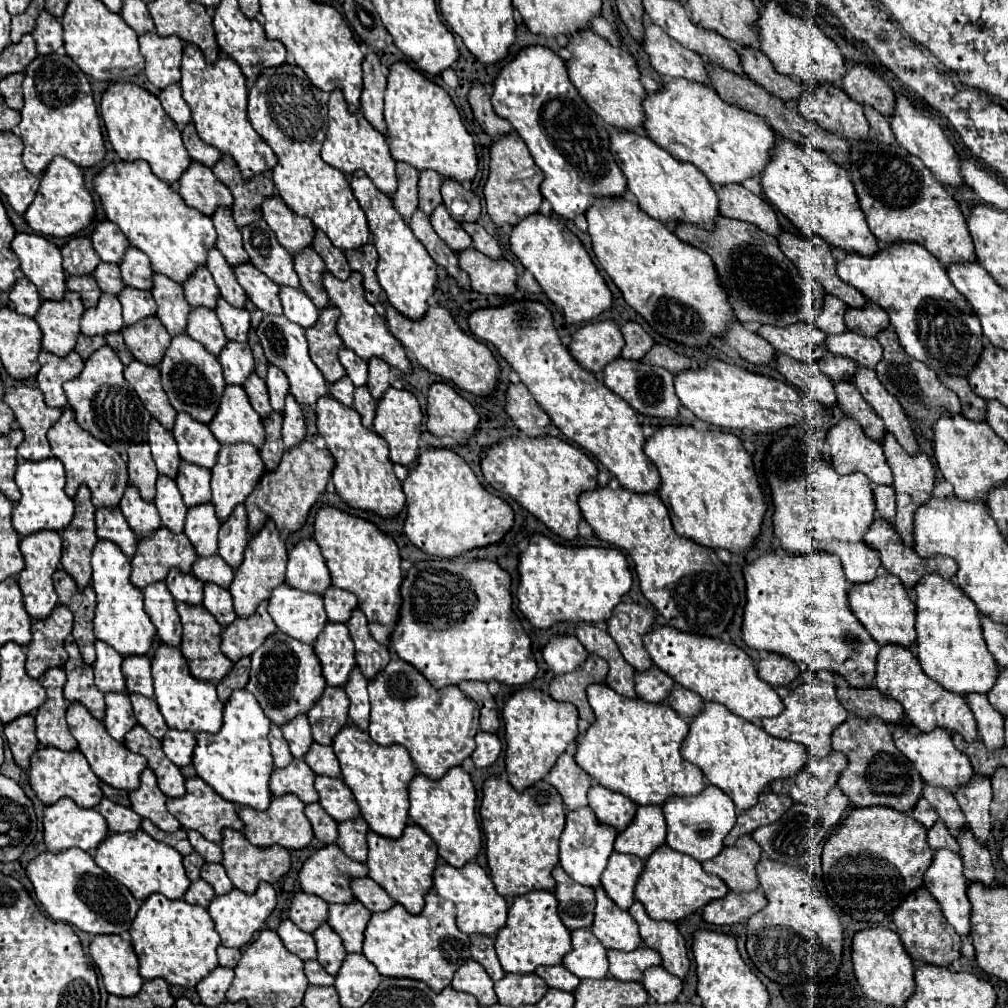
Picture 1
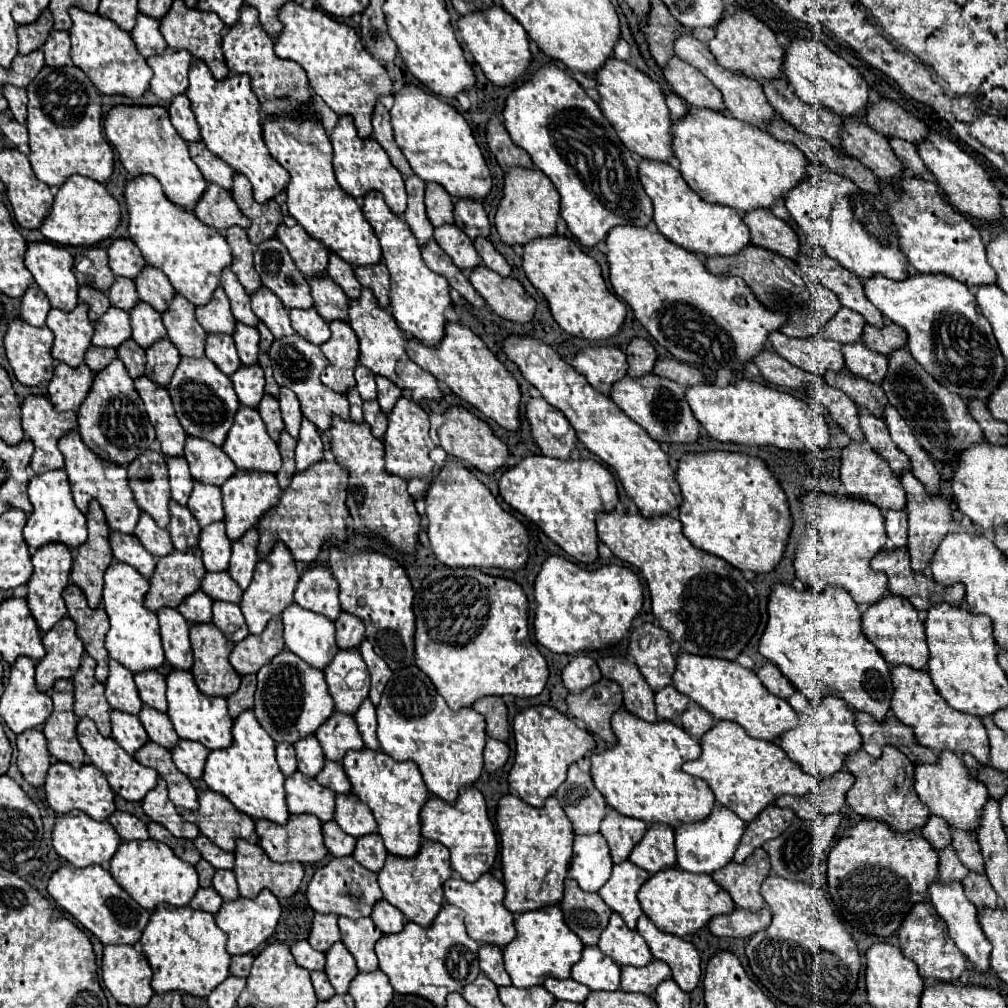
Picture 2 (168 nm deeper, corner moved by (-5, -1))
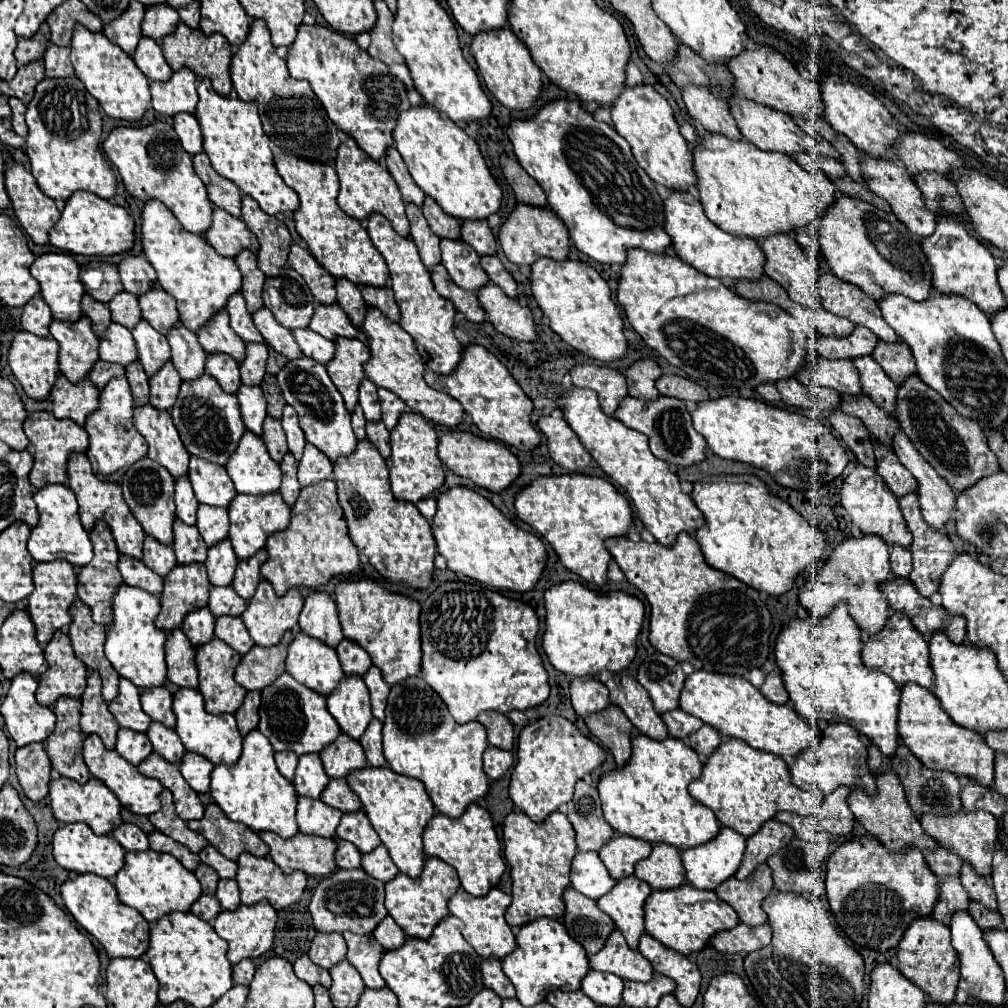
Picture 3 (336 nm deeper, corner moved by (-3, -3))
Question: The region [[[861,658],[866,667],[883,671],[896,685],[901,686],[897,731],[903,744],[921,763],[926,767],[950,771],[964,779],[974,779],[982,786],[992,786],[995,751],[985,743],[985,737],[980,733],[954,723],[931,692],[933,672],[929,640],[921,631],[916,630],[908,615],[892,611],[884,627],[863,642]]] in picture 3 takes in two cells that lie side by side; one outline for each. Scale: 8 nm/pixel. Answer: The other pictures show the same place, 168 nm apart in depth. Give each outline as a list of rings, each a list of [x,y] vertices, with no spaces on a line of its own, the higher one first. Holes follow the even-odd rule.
[[[892,611],[884,627],[863,642],[861,658],[866,667],[883,671],[896,685],[912,682],[929,689],[932,686],[933,672],[930,666],[928,637],[916,630],[908,615],[900,611]]]
[[[912,682],[901,686],[897,731],[903,744],[926,767],[947,770],[964,779],[974,779],[982,786],[992,786],[995,751],[980,733],[954,723],[929,688]]]

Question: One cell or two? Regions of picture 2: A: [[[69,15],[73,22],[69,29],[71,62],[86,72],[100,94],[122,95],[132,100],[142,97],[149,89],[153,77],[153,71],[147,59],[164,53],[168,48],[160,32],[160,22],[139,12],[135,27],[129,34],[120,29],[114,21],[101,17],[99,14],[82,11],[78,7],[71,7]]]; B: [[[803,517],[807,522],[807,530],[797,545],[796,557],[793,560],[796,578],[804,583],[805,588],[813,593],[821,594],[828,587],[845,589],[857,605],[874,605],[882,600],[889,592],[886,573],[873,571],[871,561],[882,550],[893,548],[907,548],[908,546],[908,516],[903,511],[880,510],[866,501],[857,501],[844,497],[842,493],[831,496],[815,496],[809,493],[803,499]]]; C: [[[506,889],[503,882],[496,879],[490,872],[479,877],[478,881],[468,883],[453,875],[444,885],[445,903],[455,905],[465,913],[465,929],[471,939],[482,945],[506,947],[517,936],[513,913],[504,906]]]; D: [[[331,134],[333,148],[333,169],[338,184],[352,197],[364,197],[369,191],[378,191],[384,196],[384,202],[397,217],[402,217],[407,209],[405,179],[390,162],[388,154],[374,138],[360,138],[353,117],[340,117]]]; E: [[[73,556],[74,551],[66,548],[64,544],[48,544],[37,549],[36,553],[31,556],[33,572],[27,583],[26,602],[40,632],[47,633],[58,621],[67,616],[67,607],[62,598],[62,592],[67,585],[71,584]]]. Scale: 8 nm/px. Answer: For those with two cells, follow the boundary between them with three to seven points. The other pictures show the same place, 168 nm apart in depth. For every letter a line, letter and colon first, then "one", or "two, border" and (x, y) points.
A: two, border (130, 34), (135, 48), (146, 60)
B: two, border (884, 511), (882, 515), (884, 530), (888, 537), (888, 545)
C: one
D: one
E: one

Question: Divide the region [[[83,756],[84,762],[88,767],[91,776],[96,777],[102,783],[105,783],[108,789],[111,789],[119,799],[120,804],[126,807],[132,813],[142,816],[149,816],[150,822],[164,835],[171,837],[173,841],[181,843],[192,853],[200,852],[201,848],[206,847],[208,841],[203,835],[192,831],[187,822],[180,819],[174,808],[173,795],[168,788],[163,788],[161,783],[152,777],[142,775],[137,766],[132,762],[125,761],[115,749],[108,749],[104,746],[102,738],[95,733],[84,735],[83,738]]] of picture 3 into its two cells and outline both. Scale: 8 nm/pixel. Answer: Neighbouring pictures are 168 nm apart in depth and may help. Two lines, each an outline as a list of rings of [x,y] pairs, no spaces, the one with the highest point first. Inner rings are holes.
[[[95,733],[84,735],[83,738],[83,756],[84,762],[88,767],[91,776],[96,777],[102,783],[105,783],[108,789],[111,789],[119,799],[120,804],[126,807],[132,813],[142,816],[149,816],[161,809],[159,800],[160,793],[163,790],[161,783],[152,777],[142,775],[137,766],[132,762],[125,761],[115,749],[108,749],[104,746],[102,738]]]
[[[163,788],[159,800],[161,809],[149,815],[150,822],[164,835],[171,837],[173,841],[181,843],[192,853],[200,852],[201,848],[206,847],[208,841],[203,835],[192,831],[187,822],[180,819],[174,808],[173,795],[168,788]]]

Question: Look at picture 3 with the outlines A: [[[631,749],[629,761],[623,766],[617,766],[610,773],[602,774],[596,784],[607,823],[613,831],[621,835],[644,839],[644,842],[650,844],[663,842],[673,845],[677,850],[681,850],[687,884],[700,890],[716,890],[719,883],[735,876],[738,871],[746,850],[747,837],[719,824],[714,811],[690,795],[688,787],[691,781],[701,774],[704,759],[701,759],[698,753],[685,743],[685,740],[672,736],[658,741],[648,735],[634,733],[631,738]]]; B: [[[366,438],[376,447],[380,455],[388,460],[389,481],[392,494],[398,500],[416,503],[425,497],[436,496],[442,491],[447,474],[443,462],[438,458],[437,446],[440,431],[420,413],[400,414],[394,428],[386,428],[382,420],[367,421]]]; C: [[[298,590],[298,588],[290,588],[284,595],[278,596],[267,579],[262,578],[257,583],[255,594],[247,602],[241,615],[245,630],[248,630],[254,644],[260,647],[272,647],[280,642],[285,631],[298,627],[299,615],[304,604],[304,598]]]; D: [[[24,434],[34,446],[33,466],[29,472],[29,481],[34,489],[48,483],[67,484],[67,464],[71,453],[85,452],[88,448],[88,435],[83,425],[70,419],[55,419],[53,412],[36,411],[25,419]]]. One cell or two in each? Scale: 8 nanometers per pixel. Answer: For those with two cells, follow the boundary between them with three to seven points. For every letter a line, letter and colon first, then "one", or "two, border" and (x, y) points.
A: two, border (721, 825), (715, 835), (709, 840), (681, 850)
B: two, border (390, 430), (390, 453), (388, 460)
C: one
D: one

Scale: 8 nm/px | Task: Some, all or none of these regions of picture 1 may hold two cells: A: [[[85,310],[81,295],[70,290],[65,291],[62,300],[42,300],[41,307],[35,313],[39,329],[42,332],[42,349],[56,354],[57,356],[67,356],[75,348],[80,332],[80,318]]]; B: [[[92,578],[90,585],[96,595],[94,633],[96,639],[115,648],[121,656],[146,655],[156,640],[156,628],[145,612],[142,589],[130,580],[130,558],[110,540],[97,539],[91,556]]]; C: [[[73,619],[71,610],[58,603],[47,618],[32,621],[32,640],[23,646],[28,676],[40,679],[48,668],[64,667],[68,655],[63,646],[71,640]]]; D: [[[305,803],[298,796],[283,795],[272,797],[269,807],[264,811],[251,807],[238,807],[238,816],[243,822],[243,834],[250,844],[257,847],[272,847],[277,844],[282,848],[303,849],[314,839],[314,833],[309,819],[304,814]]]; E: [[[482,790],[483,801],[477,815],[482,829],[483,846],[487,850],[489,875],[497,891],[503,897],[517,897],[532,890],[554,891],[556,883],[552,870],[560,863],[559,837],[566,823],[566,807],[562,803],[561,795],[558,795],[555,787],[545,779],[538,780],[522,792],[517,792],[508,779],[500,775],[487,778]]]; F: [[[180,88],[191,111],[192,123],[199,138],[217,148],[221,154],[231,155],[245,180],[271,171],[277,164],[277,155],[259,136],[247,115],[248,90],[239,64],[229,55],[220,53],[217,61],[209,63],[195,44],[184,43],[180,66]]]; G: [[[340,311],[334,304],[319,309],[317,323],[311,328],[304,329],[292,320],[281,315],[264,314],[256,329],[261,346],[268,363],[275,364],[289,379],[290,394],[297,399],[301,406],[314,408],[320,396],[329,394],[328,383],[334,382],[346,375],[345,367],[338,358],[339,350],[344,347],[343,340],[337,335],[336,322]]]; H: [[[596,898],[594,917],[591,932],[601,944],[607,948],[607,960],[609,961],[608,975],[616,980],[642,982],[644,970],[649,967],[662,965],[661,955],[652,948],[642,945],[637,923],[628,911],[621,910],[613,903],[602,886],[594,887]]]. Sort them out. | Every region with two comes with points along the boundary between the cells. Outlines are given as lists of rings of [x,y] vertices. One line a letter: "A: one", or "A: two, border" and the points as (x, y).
A: one
B: one
C: one
D: one
E: one
F: one
G: two, border (305, 329), (304, 335), (309, 357), (327, 383)
H: two, border (641, 945), (639, 944), (630, 951), (607, 949)

